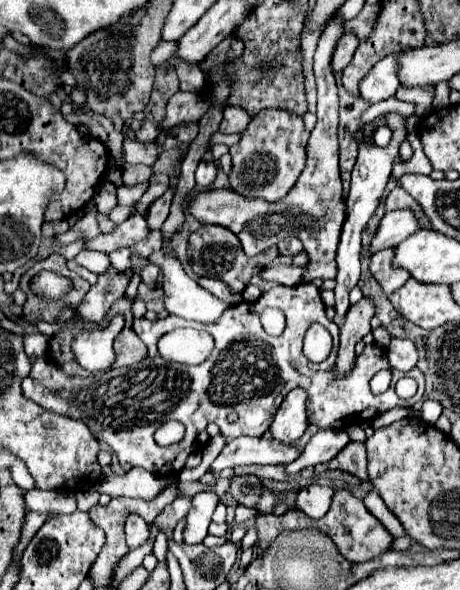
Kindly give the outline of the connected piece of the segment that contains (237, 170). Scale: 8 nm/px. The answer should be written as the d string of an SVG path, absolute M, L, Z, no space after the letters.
M286 109L256 113L248 129L242 133L240 141L230 147L230 189L248 199L260 197L270 203L280 201L294 187L298 175L304 169L308 137L310 133L304 127L302 115L296 115Z

